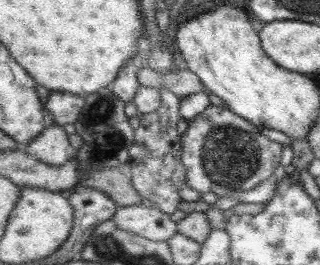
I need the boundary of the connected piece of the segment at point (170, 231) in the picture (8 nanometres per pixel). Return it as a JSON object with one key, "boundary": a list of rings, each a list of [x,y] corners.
{"boundary":[[[141,203],[119,206],[112,220],[118,228],[145,237],[147,240],[167,242],[177,232],[177,223],[160,209],[145,207]]]}

